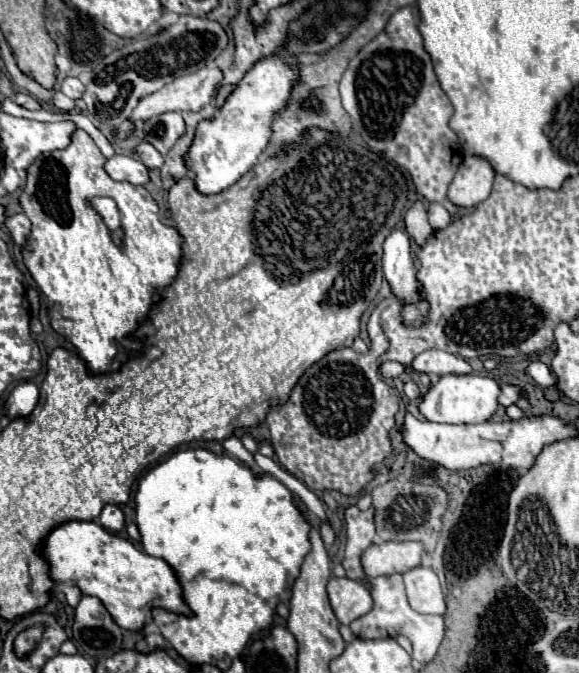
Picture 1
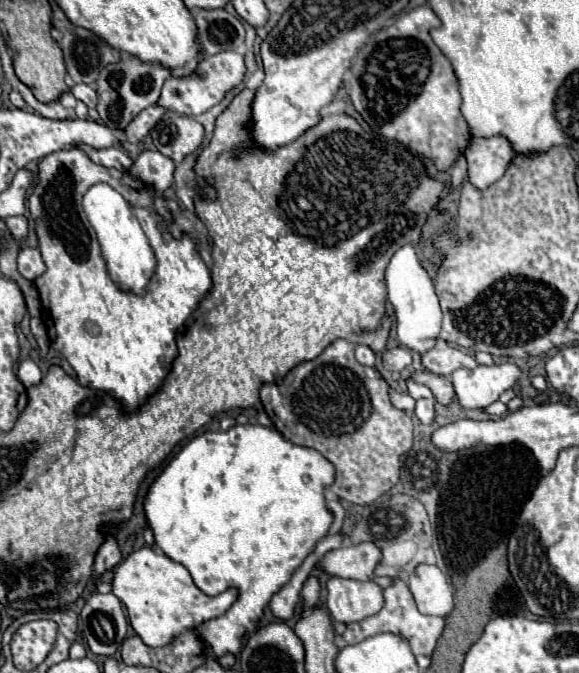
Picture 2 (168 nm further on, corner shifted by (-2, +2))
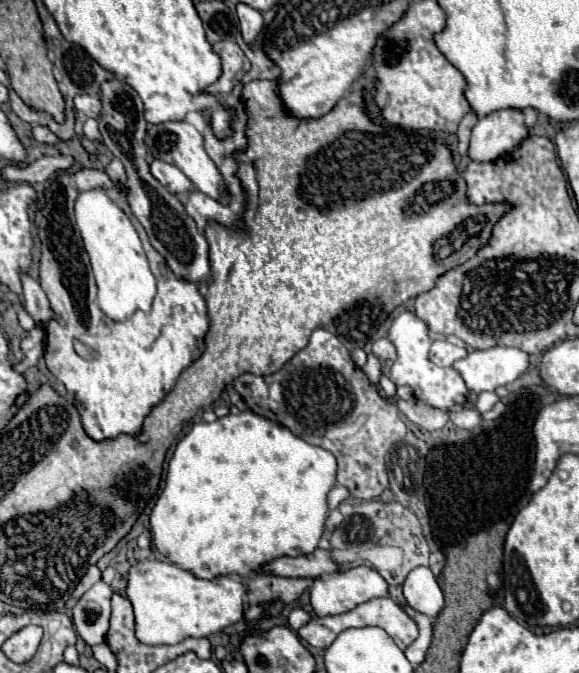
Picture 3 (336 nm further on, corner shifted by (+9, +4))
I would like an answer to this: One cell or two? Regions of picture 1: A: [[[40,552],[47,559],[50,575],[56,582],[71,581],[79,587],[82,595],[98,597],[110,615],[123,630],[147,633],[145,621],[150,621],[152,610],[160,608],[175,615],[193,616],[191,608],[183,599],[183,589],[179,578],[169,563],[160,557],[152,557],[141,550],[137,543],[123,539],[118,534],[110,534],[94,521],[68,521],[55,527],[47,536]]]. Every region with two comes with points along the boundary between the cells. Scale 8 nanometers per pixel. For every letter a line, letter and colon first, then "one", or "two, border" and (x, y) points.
A: one

